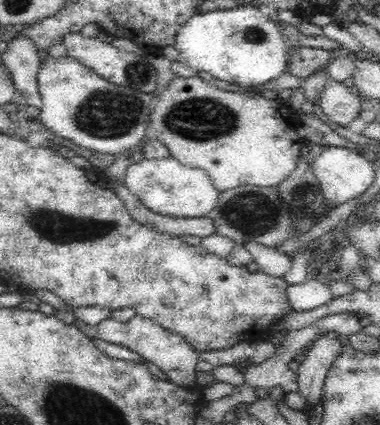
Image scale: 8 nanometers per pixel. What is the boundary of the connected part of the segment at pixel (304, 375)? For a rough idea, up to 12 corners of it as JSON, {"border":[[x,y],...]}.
{"border":[[328,330],[305,349],[297,377],[310,409],[320,400],[324,376],[344,348]]}

